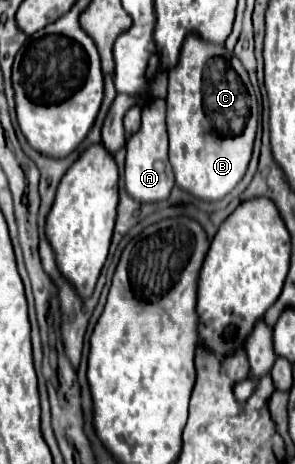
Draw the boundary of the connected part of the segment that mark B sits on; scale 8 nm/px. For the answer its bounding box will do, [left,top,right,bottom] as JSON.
[166,35,256,201]

